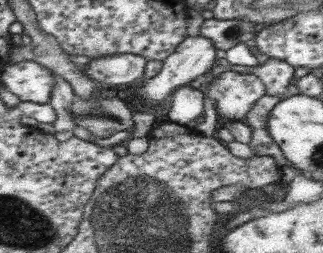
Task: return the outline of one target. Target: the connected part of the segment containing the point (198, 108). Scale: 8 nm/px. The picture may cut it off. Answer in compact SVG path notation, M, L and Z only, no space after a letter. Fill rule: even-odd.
M189 84L178 88L171 96L169 121L188 126L204 115L204 93Z

